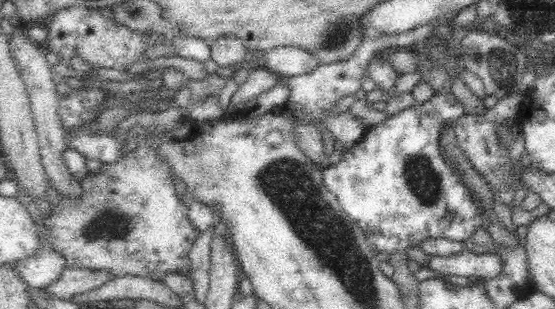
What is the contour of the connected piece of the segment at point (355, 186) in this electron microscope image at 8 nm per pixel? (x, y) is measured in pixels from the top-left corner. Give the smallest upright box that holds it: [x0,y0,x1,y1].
[322,93,484,255]

